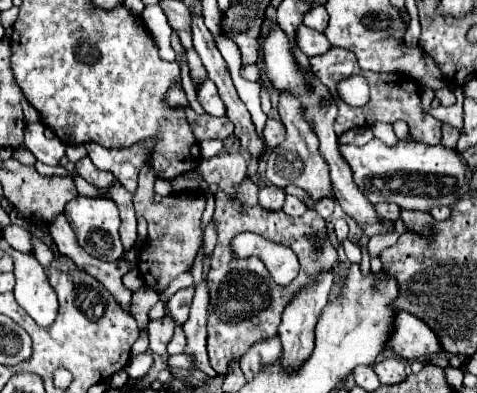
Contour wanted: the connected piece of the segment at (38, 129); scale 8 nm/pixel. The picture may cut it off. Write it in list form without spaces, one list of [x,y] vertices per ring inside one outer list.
[[[33,123],[25,127],[25,147],[43,163],[59,165],[59,159],[65,155],[65,143],[61,139],[47,139],[43,135],[43,123]]]

